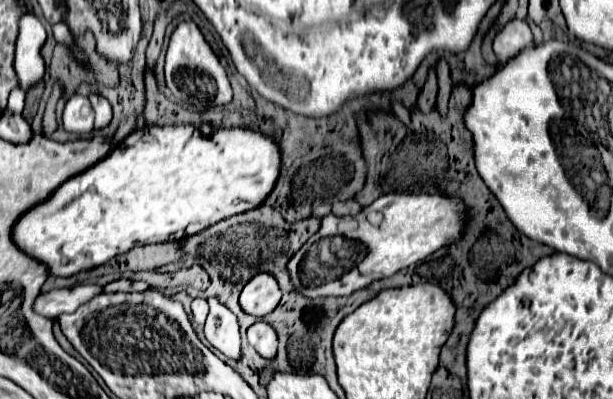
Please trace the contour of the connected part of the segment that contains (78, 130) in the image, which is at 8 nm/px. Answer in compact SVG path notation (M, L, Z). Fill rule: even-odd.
M73 95L63 111L63 127L67 133L85 135L93 131L93 109L89 99L83 95Z

